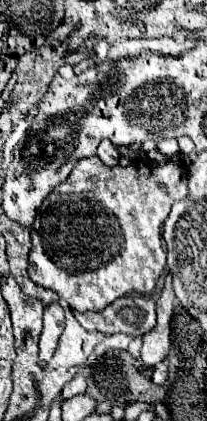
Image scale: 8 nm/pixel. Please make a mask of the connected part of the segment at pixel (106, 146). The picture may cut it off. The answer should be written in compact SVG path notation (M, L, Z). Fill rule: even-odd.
M102 140L100 146L98 146L98 158L100 158L106 166L112 168L112 166L118 164L120 154L118 154L118 148L116 148L110 140Z

